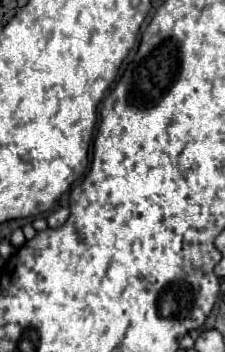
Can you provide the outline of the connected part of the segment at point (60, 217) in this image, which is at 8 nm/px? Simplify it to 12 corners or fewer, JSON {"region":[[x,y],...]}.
{"region":[[57,208],[47,216],[49,228],[59,228],[69,208]]}

